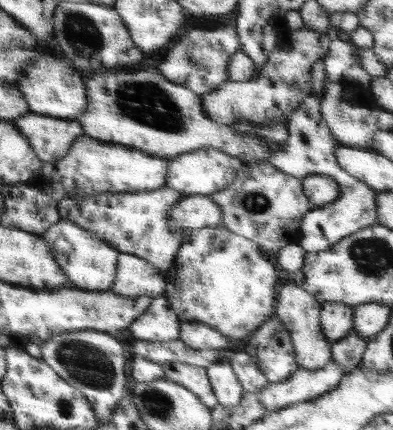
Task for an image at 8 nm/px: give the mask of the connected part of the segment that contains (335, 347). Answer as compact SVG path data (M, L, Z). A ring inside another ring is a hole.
M351 329L344 339L336 340L331 345L332 360L335 361L343 372L351 372L360 363L368 340L363 335Z

